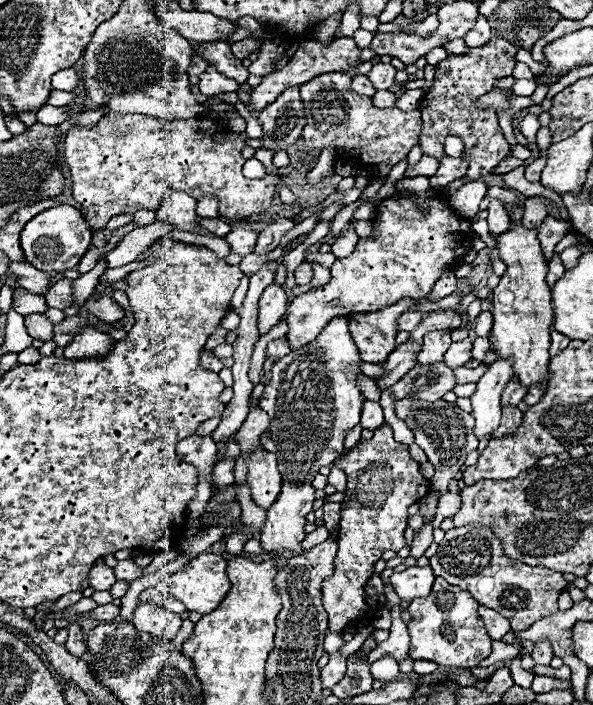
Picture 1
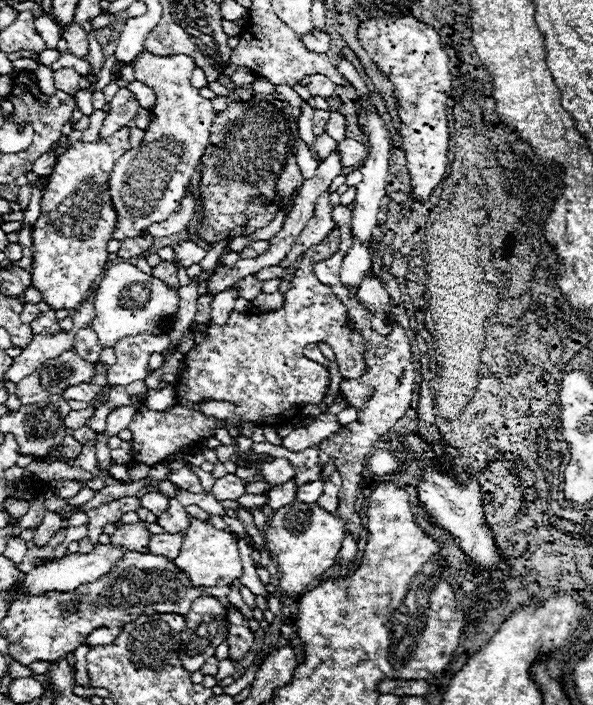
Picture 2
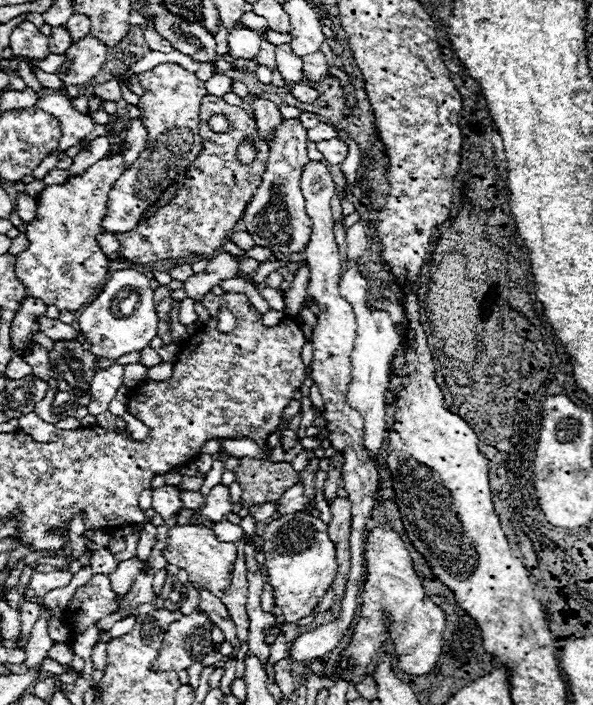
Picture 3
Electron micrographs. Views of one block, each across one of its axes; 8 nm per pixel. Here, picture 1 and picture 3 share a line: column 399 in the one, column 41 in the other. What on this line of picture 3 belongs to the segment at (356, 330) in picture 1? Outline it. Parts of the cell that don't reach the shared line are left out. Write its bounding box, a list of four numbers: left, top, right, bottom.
[10,296,46,352]

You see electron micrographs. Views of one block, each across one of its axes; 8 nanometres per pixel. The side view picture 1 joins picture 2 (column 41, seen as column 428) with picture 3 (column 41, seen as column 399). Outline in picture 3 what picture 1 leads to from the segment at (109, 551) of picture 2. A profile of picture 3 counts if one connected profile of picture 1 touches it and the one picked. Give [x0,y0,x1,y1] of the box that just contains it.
[26,570,72,600]

